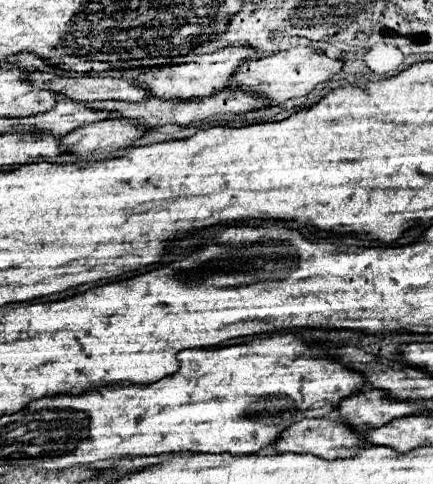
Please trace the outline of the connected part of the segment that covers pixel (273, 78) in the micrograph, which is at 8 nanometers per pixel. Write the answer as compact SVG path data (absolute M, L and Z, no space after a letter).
M295 47L269 57L249 61L247 65L243 65L243 69L239 69L239 73L235 73L229 87L243 87L245 91L265 95L275 105L281 105L287 99L295 99L295 97L303 97L305 93L311 93L319 83L329 81L341 69L343 69L341 59L331 59L323 51L317 51L313 47Z

